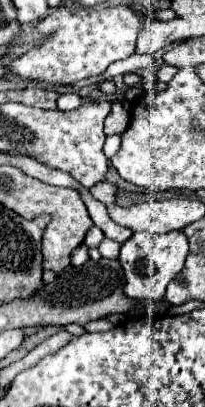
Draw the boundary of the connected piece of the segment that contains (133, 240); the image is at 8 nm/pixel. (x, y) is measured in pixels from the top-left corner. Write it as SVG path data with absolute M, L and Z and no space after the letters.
M171 230L167 234L147 234L135 232L123 246L119 262L125 270L125 294L129 298L145 298L159 302L165 296L167 284L179 276L185 258L189 254L189 240L181 230Z

